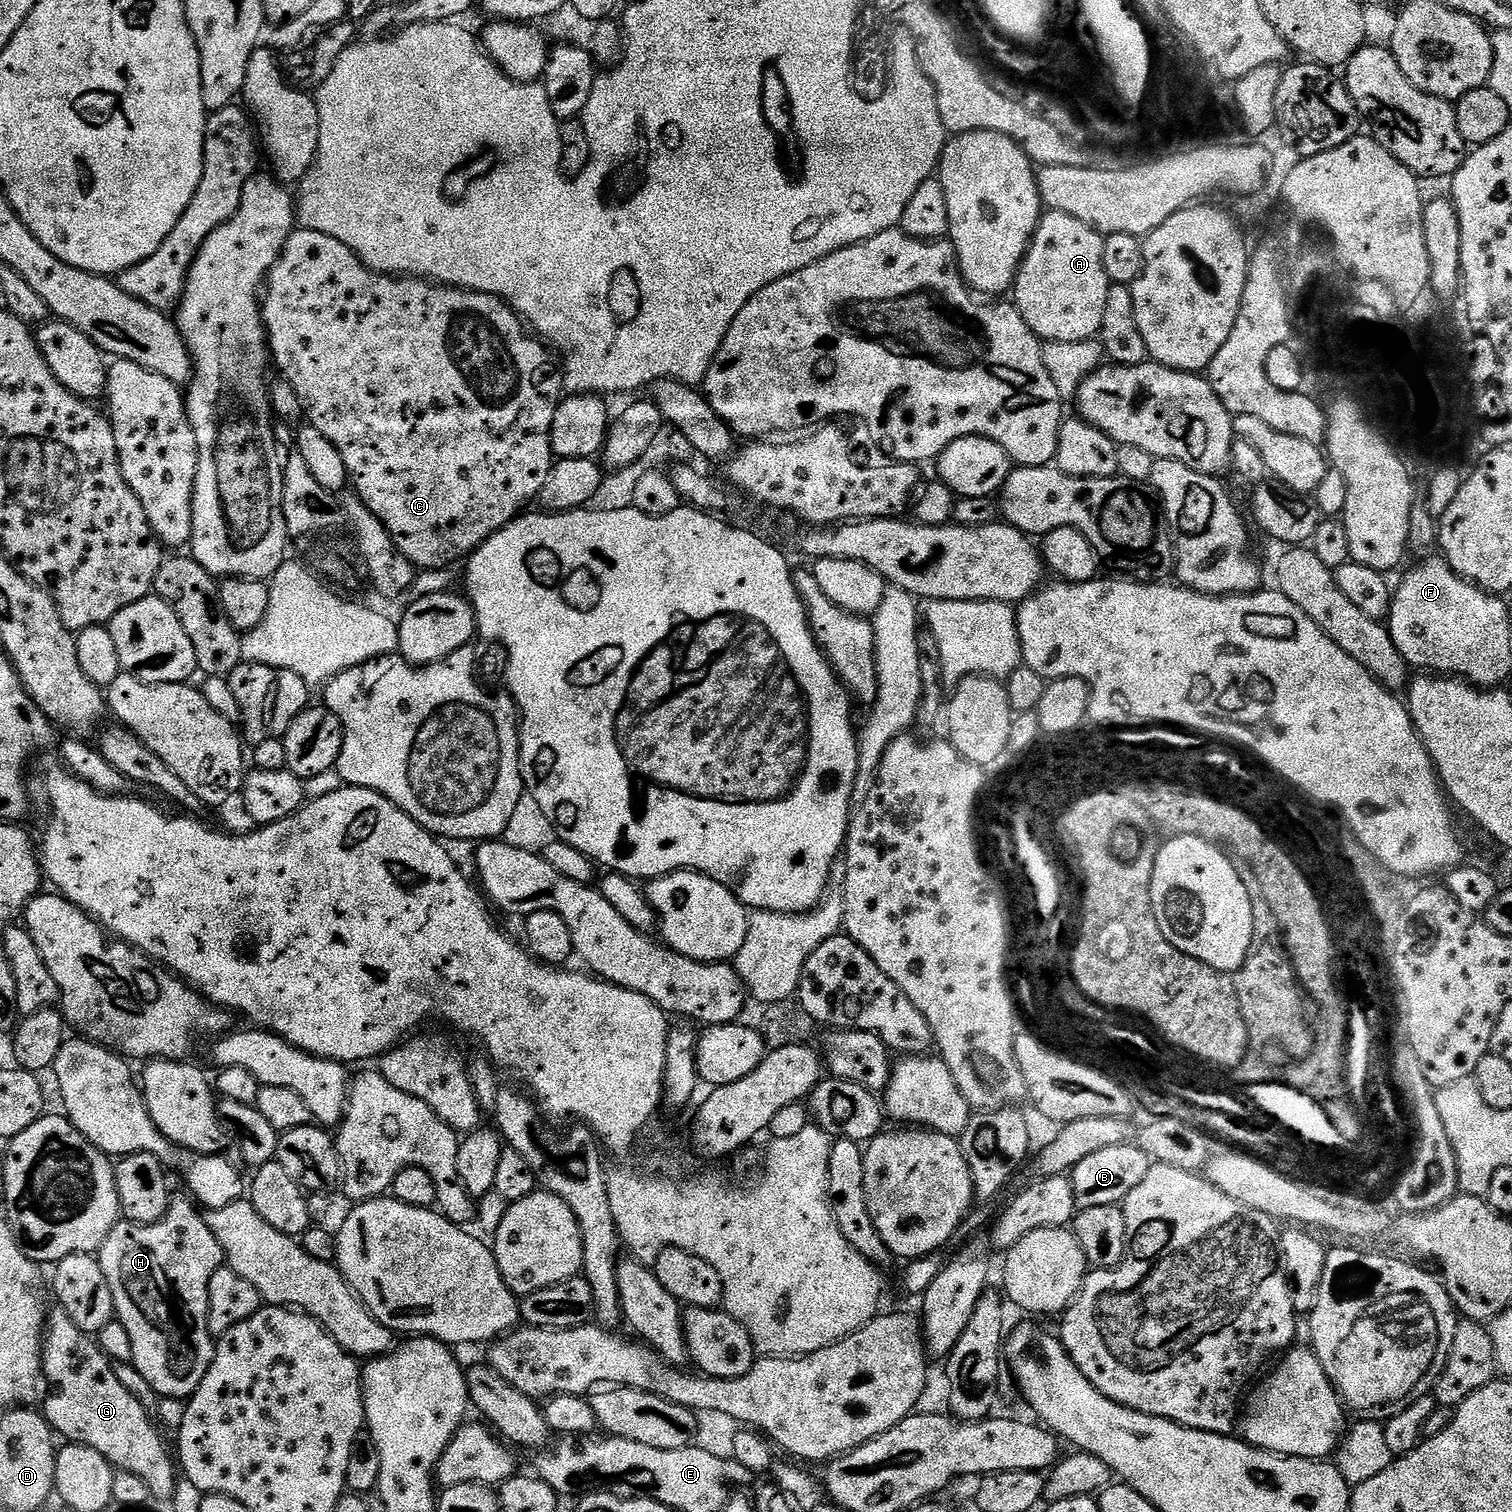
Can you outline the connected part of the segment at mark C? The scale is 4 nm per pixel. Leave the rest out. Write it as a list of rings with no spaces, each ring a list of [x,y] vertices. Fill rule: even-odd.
[[[300,226],[293,231],[291,238],[288,239],[286,246],[282,250],[282,254],[276,259],[271,270],[268,271],[267,281],[262,289],[262,311],[264,313],[264,329],[268,332],[268,346],[271,359],[274,361],[275,371],[277,368],[280,371],[277,373],[283,379],[288,380],[290,386],[294,386],[294,394],[298,394],[298,398],[302,402],[307,423],[311,427],[317,428],[322,434],[326,434],[326,438],[330,438],[330,442],[334,442],[334,446],[338,446],[338,454],[342,454],[342,462],[346,462],[348,478],[356,495],[360,497],[360,500],[366,507],[378,516],[397,544],[398,550],[417,569],[440,569],[447,567],[449,564],[463,561],[465,558],[471,556],[476,549],[480,548],[482,542],[486,542],[498,530],[502,530],[508,523],[521,515],[529,507],[527,504],[532,499],[535,501],[539,497],[544,483],[553,470],[552,427],[554,426],[554,414],[558,410],[562,393],[565,391],[564,377],[561,365],[558,363],[553,349],[545,341],[537,338],[535,335],[529,334],[519,314],[514,309],[509,308],[505,301],[499,300],[498,297],[491,296],[485,292],[467,292],[464,288],[449,288],[446,284],[437,284],[431,280],[405,278],[403,276],[386,276],[378,272],[373,272],[372,269],[368,268],[356,257],[354,250],[350,250],[350,246],[338,242],[338,238],[330,238],[330,234],[318,234],[314,230]]]

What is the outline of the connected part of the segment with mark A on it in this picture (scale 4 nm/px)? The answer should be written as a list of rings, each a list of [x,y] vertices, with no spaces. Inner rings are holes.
[[[1051,210],[1045,211],[1016,272],[1014,303],[1026,326],[1047,342],[1082,342],[1100,335],[1110,281],[1102,266],[1104,236],[1090,226]]]

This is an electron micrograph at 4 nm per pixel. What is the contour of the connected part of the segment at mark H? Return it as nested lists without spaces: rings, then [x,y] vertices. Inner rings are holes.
[[[173,1199],[167,1214],[153,1224],[121,1222],[114,1225],[98,1250],[102,1274],[106,1274],[110,1294],[114,1294],[115,1319],[126,1326],[126,1334],[130,1334],[134,1346],[130,1362],[160,1397],[169,1396],[175,1400],[184,1400],[196,1392],[212,1365],[216,1344],[208,1329],[208,1291],[214,1270],[226,1264],[222,1246],[218,1238],[214,1238],[205,1213],[188,1200]]]

